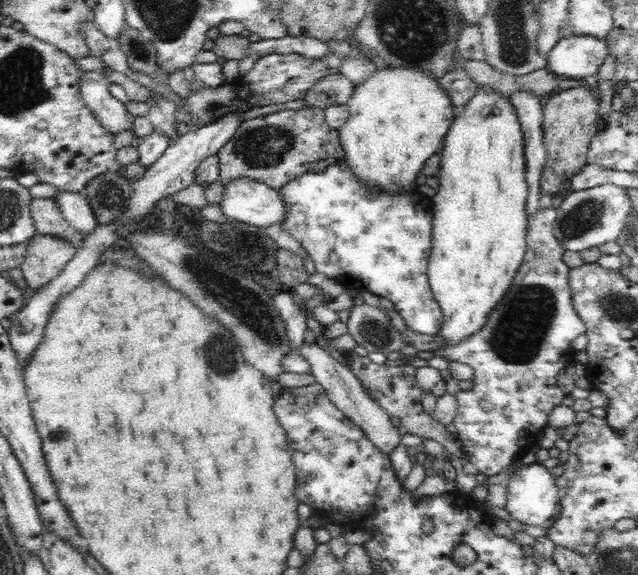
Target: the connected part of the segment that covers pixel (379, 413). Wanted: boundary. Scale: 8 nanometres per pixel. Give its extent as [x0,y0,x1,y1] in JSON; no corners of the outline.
[300,341,402,455]

